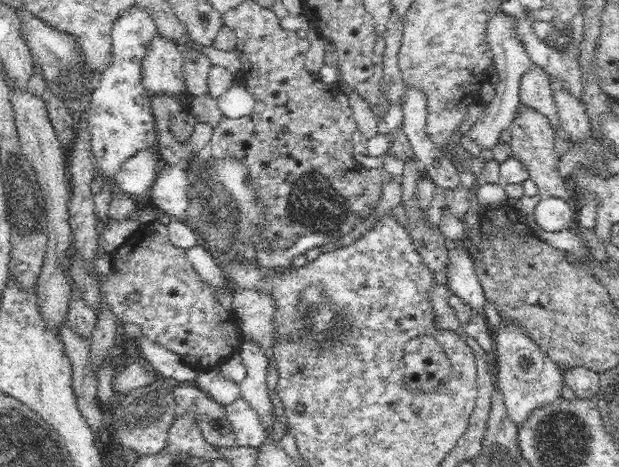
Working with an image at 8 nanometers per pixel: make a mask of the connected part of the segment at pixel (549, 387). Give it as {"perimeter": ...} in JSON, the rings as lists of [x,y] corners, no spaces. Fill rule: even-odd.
{"perimeter":[[[502,316],[497,332],[493,333],[493,339],[493,351],[495,352],[495,365],[497,367],[495,384],[502,394],[510,421],[516,424],[518,428],[521,428],[521,424],[525,423],[525,420],[537,408],[543,408],[545,404],[551,404],[551,402],[561,398],[561,390],[566,385],[565,377],[557,364],[537,346],[534,340],[531,340],[529,336],[525,336],[525,333],[516,324],[508,324],[508,320],[504,320]]]}

